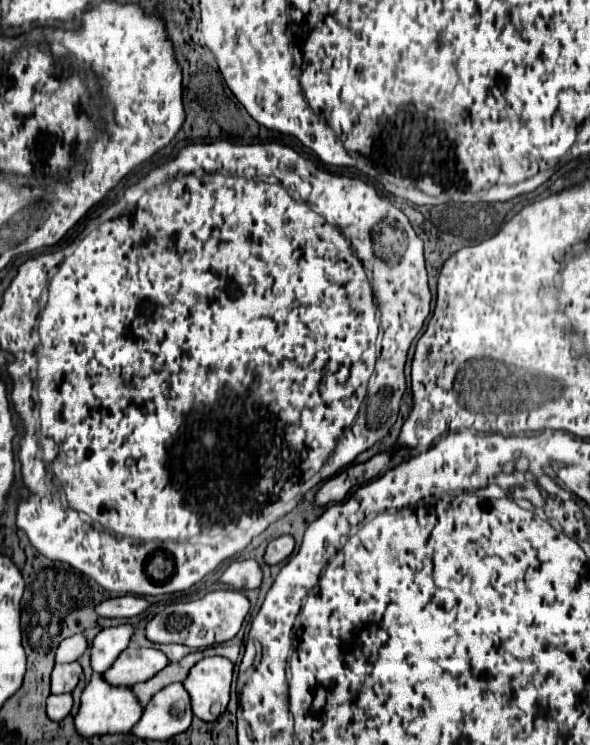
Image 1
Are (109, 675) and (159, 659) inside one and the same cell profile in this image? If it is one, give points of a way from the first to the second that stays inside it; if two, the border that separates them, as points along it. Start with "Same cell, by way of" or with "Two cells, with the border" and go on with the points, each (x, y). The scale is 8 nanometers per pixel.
Same cell, by way of (134, 665)

